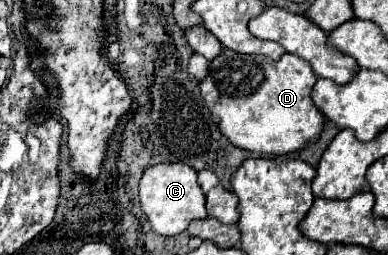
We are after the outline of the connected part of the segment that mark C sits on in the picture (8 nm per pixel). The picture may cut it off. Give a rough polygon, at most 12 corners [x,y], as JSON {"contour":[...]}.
{"contour":[[186,163],[146,167],[140,209],[158,235],[204,219]]}

